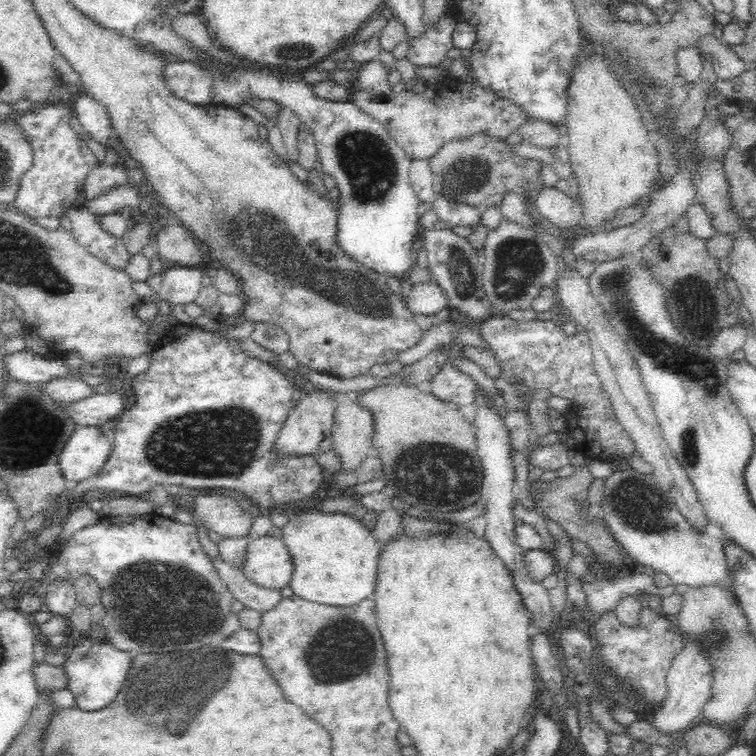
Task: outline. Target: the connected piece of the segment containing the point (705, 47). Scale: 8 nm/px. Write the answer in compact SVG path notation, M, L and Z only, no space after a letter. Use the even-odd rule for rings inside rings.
M716 34L700 35L695 48L704 58L711 58L711 66L717 79L726 80L740 76L749 67L734 51L734 46L723 38L716 38Z

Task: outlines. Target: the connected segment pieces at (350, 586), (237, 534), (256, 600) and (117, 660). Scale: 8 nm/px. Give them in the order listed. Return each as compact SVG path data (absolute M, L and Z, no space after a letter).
M291 512L289 522L281 528L283 540L294 558L294 575L290 584L294 595L328 606L349 606L372 598L377 588L377 566L381 545L373 532L352 516L335 512Z
M196 496L193 504L197 522L221 538L248 538L254 518L241 510L237 500L230 496Z
M212 558L217 566L219 578L229 587L229 592L246 607L264 614L272 610L284 596L280 590L259 586L241 569L234 568L223 560Z
M89 641L80 642L80 646L72 649L70 660L66 662L64 669L68 671L68 690L70 690L76 700L77 708L86 711L102 710L112 702L121 686L124 684L128 669L130 668L130 658L126 652L114 649L113 646L106 642L102 644Z

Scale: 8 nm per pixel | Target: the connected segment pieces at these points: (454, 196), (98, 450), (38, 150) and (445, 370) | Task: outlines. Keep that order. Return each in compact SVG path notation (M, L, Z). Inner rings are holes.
M484 132L468 138L445 142L429 159L434 190L442 198L460 204L488 208L501 208L506 194L517 194L532 202L544 188L543 167L538 161L522 155L519 145L508 144L505 139Z
M77 426L58 456L65 480L75 484L100 472L108 462L113 441L98 426Z
M57 102L41 110L32 109L11 118L26 129L34 161L32 170L23 177L22 187L12 208L35 219L51 216L60 218L70 207L82 206L82 180L88 170L98 163L87 143L70 126L64 107Z
M449 360L444 361L439 369L429 378L430 392L439 399L453 402L459 407L474 403L479 387L468 374L454 368Z

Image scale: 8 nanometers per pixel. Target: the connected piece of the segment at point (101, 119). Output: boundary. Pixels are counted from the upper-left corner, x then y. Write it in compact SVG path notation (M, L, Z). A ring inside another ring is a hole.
M83 93L76 97L74 108L79 124L90 134L91 139L102 146L109 147L113 126L105 108Z

